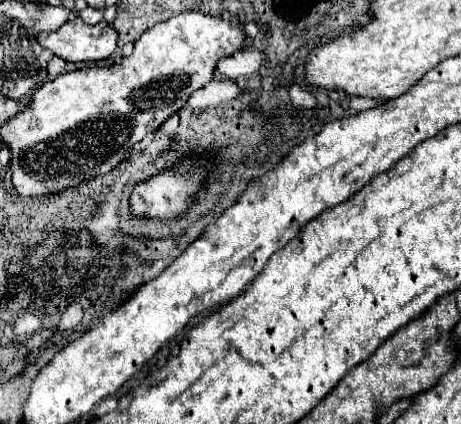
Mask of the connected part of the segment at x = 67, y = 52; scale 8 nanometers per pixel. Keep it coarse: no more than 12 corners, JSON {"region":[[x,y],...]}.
{"region":[[73,18],[37,42],[69,62],[115,52],[117,30]]}

